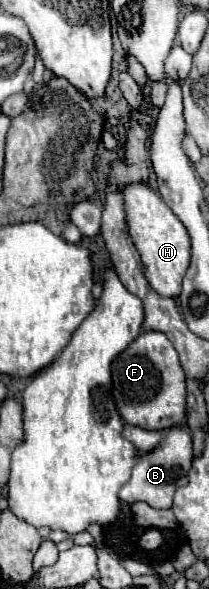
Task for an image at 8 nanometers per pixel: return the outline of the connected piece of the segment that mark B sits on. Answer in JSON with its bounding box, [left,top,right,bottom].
[119,428,193,510]

